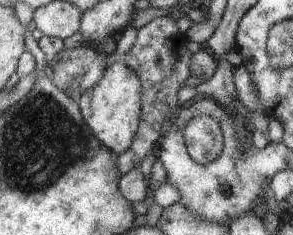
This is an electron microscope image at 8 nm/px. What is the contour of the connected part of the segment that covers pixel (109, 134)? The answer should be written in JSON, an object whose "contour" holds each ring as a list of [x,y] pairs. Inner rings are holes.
{"contour":[[[123,62],[108,67],[104,76],[76,100],[84,122],[91,130],[94,138],[108,150],[116,154],[130,149],[134,134],[140,123],[141,82],[134,70],[130,70]]]}

